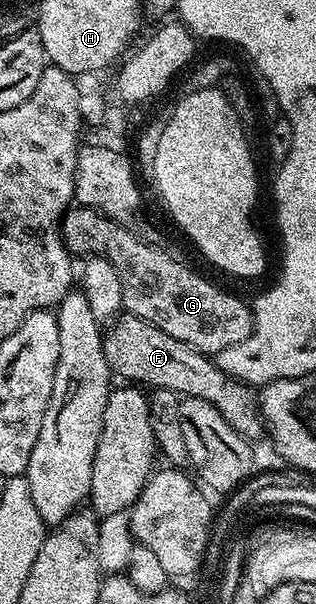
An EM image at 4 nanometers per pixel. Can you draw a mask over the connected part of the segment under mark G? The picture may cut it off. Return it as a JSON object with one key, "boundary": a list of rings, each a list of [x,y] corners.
{"boundary":[[[77,205],[64,215],[62,223],[64,245],[73,255],[100,255],[112,262],[121,280],[123,309],[138,316],[190,344],[209,356],[222,352],[222,348],[240,346],[252,331],[252,307],[228,290],[219,290],[176,258],[171,258],[159,245],[143,242],[137,234],[122,224],[110,220],[99,210]]]}

